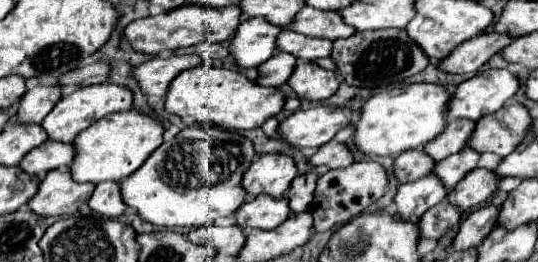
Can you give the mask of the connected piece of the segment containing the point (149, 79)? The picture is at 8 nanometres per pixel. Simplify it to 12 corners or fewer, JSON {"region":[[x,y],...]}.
{"region":[[199,55],[153,57],[131,71],[145,95],[165,95],[171,79],[201,65]]}

